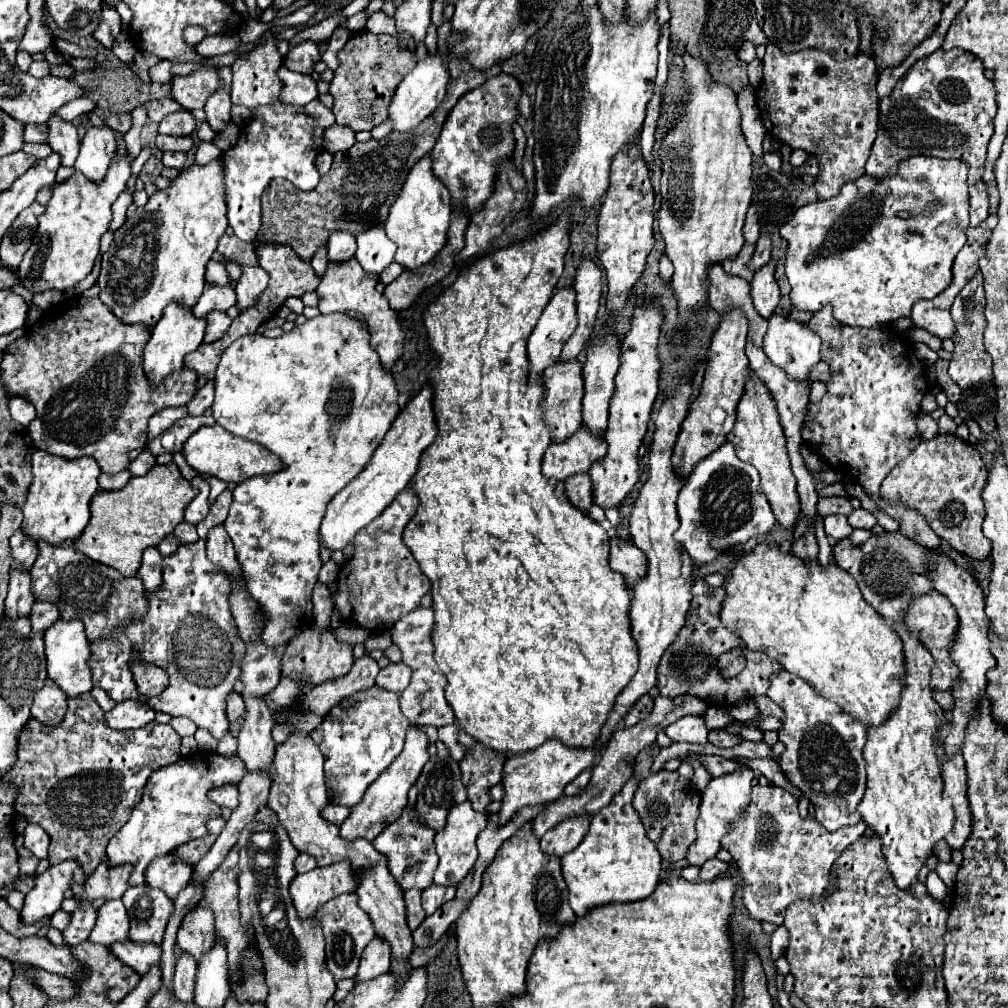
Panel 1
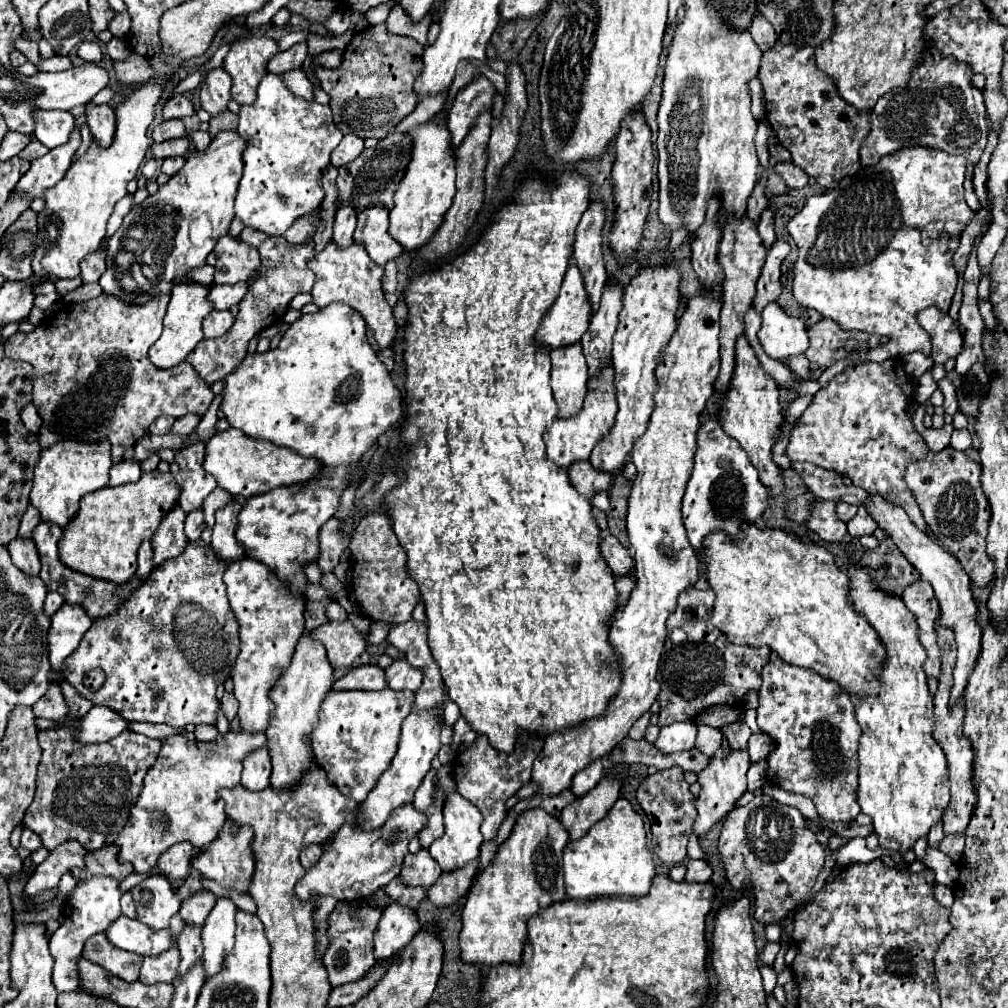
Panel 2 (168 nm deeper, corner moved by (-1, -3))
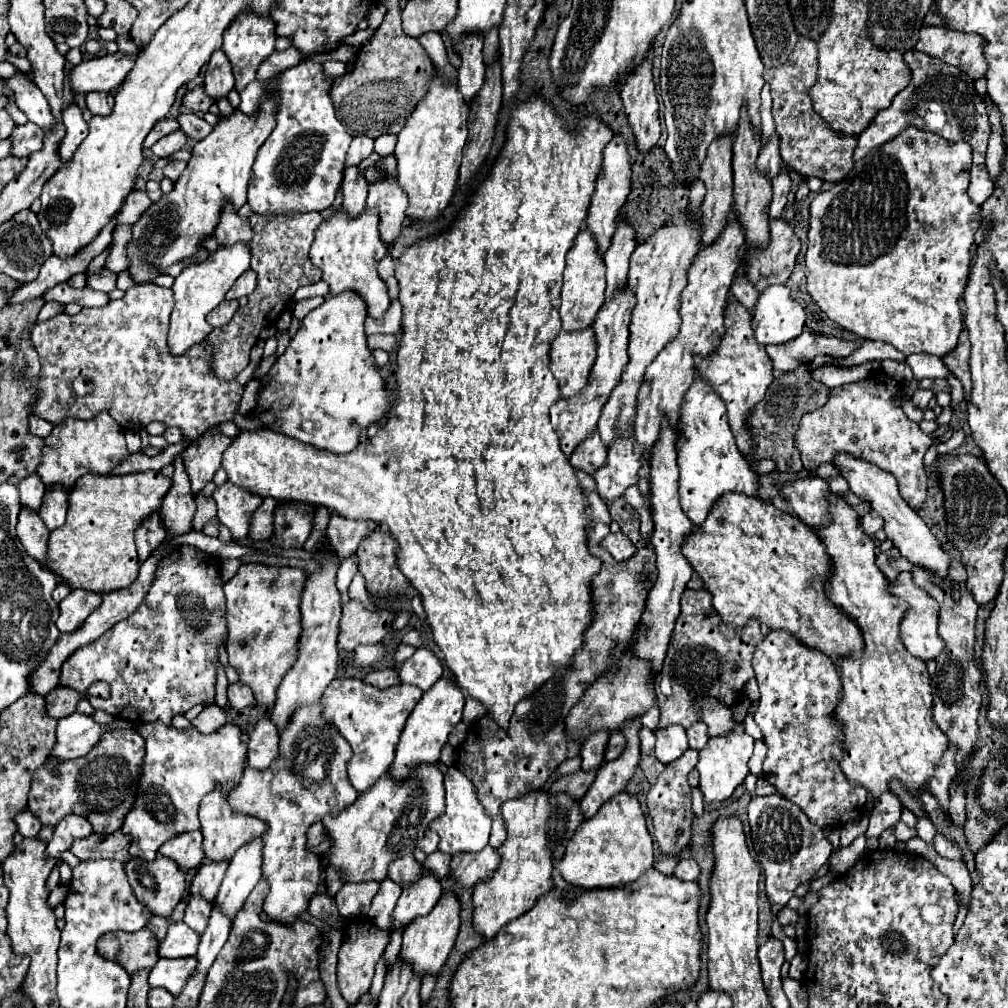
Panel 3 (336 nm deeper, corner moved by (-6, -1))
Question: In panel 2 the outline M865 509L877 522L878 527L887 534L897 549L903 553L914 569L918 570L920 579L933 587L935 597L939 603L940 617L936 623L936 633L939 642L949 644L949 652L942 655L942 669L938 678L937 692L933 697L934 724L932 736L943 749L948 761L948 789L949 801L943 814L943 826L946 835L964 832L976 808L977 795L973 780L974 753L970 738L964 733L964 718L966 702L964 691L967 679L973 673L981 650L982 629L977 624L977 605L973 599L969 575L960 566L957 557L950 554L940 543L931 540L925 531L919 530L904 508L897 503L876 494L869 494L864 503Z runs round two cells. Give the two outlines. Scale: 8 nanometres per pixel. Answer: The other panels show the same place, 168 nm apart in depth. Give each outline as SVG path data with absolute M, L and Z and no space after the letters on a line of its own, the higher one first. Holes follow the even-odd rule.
M869 494L864 507L872 516L873 521L877 522L878 527L887 534L888 539L893 541L897 549L903 553L906 561L918 570L920 579L933 587L940 609L940 617L937 622L954 630L957 656L953 673L954 683L950 695L951 702L955 703L959 697L964 695L967 679L973 673L973 667L975 667L981 650L982 629L977 624L977 605L971 593L969 575L960 566L957 557L950 554L940 543L931 540L925 531L919 530L909 519L907 511L897 503L889 502L888 499L880 495Z
M936 623L936 633L939 642L949 644L949 652L945 650L942 655L942 669L938 678L937 692L933 697L934 702L934 724L932 736L937 744L943 749L948 761L948 789L949 801L943 814L943 826L946 835L957 832L964 832L971 819L971 815L976 808L977 795L975 793L975 783L973 780L974 753L970 738L964 733L964 718L966 713L966 702L964 697L959 697L955 703L951 702L951 687L953 687L954 666L956 663L957 649L954 637L954 630L940 623Z

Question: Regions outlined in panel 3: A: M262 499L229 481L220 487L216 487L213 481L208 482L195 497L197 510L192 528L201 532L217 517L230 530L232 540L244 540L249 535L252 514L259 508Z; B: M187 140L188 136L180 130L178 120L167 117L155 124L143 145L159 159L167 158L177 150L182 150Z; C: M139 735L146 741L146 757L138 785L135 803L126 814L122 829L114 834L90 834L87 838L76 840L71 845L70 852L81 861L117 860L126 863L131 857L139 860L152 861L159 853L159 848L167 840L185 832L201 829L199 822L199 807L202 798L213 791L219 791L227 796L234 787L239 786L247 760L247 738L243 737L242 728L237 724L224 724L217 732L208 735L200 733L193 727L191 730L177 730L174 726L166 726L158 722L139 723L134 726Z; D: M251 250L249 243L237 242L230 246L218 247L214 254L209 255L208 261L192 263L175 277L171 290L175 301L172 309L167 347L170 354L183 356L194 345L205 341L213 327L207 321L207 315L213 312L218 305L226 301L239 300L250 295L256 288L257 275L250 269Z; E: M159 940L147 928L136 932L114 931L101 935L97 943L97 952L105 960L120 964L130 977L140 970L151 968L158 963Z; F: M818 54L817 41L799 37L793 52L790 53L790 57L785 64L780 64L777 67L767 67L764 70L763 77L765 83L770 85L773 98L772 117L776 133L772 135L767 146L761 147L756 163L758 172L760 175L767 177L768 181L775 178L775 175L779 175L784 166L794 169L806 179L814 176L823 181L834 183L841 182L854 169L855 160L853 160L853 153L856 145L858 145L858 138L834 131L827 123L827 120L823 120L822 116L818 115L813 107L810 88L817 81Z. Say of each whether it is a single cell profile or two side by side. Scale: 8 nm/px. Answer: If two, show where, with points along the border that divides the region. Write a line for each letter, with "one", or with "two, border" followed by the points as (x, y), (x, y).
A: two, border (217, 487), (211, 494), (216, 504), (217, 516)
B: two, border (179, 130), (176, 129), (163, 135), (150, 149)
C: two, border (120, 831), (130, 838), (128, 853), (131, 856)
D: two, border (249, 269), (227, 290), (225, 298)
E: one
F: two, border (776, 133), (778, 134), (779, 154), (784, 165)

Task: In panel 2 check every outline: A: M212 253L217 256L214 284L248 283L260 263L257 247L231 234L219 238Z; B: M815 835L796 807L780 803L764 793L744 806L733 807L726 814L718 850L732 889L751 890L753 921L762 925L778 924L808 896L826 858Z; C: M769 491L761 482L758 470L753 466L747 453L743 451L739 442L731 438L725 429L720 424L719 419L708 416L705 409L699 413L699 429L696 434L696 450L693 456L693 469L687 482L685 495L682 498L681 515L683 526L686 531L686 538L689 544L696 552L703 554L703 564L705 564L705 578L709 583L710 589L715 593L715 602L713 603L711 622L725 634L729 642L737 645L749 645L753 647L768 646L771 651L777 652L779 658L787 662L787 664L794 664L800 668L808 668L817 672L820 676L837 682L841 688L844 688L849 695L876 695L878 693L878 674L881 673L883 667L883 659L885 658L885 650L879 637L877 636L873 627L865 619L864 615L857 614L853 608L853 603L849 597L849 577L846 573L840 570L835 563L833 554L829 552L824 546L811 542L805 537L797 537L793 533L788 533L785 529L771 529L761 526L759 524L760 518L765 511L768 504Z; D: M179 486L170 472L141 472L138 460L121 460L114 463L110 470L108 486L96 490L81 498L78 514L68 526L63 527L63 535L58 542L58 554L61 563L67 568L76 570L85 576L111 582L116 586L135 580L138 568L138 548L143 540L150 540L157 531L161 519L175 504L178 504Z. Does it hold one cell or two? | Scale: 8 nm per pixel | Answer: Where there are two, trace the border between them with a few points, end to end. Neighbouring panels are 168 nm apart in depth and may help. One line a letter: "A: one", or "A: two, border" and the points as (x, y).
A: one
B: one
C: two, border (758, 523), (744, 522), (732, 535), (714, 530), (703, 540), (701, 551)
D: two, border (142, 473), (134, 482), (108, 486)

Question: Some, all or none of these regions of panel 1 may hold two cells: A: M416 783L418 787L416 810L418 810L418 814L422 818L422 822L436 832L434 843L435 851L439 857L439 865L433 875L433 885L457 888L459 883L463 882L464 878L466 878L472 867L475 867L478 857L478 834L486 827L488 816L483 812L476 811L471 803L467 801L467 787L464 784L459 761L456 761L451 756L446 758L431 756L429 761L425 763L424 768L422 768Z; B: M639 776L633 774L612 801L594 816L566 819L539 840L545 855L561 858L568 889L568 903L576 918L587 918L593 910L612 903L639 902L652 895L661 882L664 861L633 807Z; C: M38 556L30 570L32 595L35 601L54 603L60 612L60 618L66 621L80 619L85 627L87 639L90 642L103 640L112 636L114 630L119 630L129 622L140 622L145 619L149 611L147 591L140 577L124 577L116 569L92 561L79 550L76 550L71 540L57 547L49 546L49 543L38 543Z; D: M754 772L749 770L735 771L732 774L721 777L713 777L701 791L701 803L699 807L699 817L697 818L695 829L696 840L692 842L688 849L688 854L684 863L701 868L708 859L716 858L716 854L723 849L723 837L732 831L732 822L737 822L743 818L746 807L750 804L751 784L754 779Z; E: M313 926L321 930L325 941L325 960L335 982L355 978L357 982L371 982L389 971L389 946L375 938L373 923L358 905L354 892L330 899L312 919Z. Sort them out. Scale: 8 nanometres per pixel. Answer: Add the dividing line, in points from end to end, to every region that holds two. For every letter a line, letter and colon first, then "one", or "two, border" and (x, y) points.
A: two, border (466, 800), (456, 804), (447, 813), (443, 828), (436, 832)
B: two, border (591, 816), (588, 828), (580, 841), (561, 858)
C: one
D: one
E: two, border (374, 937), (364, 947), (360, 955), (355, 977)

